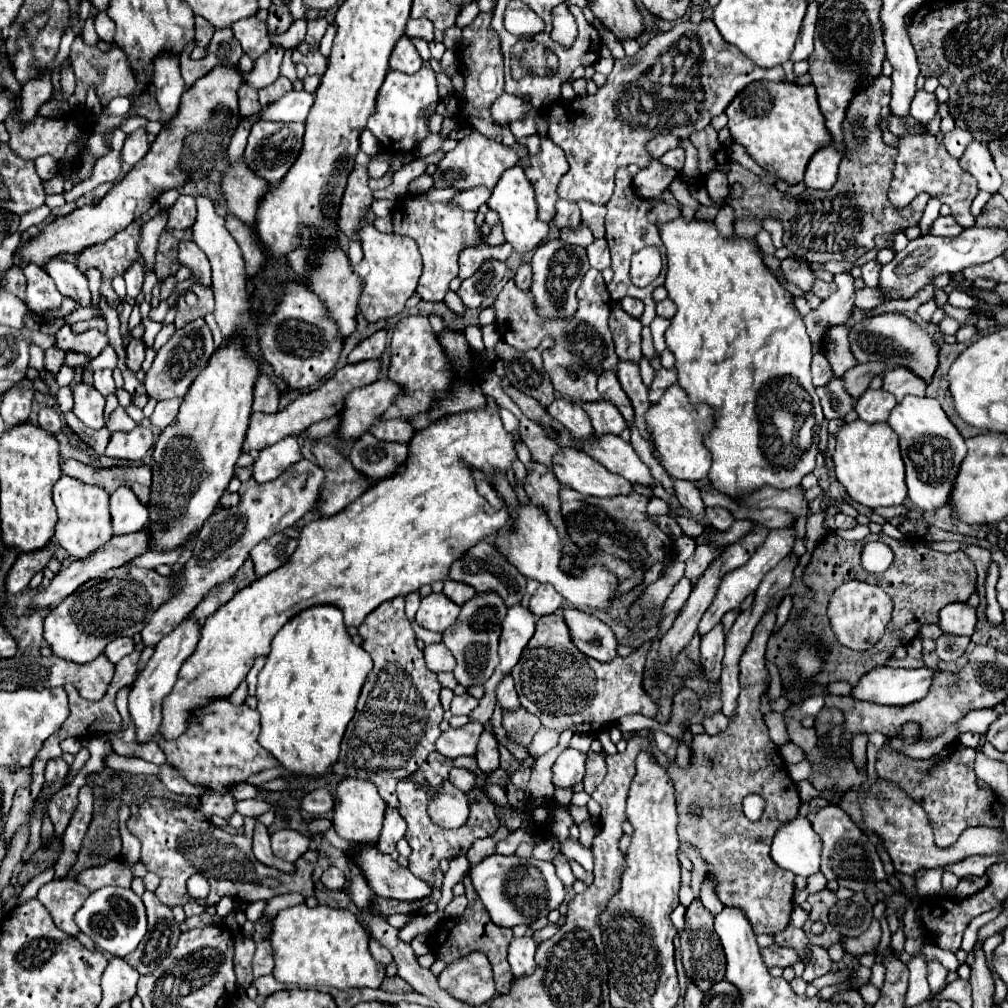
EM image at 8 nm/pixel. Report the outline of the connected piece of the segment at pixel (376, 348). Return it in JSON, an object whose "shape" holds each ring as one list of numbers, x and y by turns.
{"shape":[[378,330,374,332,370,338,362,340,350,354,348,354,348,362,350,364,358,364,364,360,376,360,382,356,386,348,386,330]]}

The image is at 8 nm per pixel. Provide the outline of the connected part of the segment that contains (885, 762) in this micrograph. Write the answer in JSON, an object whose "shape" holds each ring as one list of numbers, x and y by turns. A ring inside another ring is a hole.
{"shape":[[884,744,878,754,876,770,880,780,904,790,914,802,924,808,934,830,935,842,950,846,968,826,1002,826,1002,802,996,794,980,790,976,786,974,758,976,750,964,744,950,744,928,760,906,758]]}

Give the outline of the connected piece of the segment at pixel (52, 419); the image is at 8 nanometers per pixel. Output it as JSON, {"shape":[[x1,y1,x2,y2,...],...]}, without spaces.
{"shape":[[42,408,40,410,40,418,38,418,40,426,52,434,56,434,62,426,62,420,60,420,60,414,54,410,54,408]]}

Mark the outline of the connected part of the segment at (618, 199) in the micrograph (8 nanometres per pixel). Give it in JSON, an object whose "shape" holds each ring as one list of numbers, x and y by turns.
{"shape":[[626,168,618,170,616,174,616,188,614,188,614,194,610,198,610,202,606,204,606,242,610,246,610,254,612,254,612,272,614,272,614,278,612,282,608,284,608,292,612,296,612,300,622,300,624,296,636,296,644,302,644,316,640,318,640,322,644,326,650,326,650,322,656,318,656,304,652,300,652,290,658,286,658,284,650,284,646,288,640,288,636,290,636,286,630,282,630,256,646,246,656,246,662,250,664,254,664,246,662,246,662,240,658,236,658,228,654,224,650,224,646,220,646,212,648,208,654,206,654,200,644,200,640,196,636,196,634,192,634,186,632,186,632,176,628,174]]}

